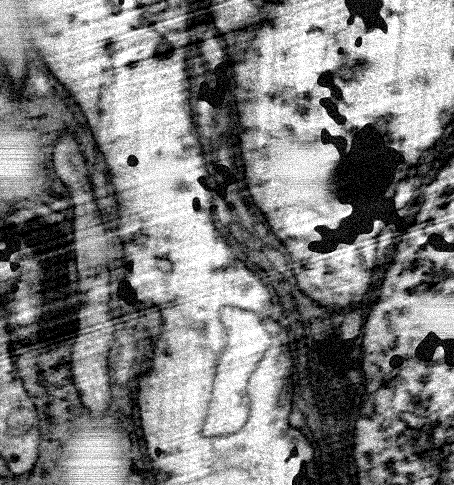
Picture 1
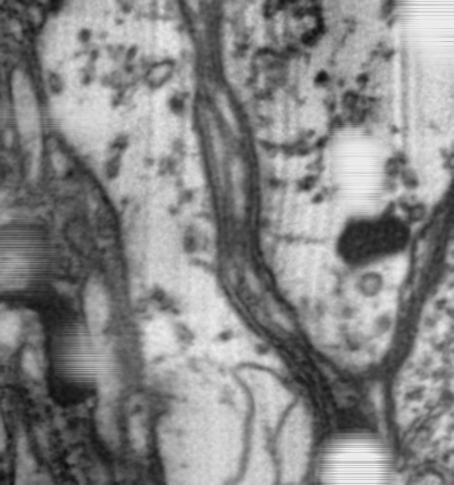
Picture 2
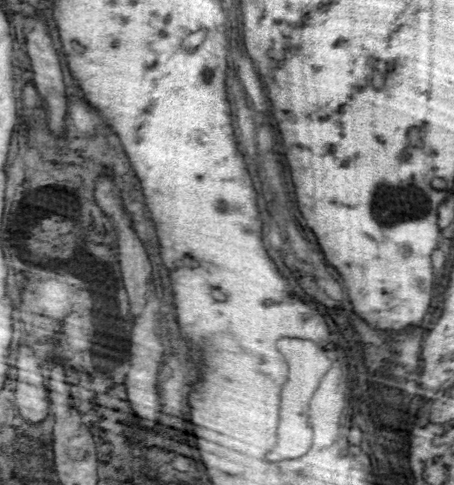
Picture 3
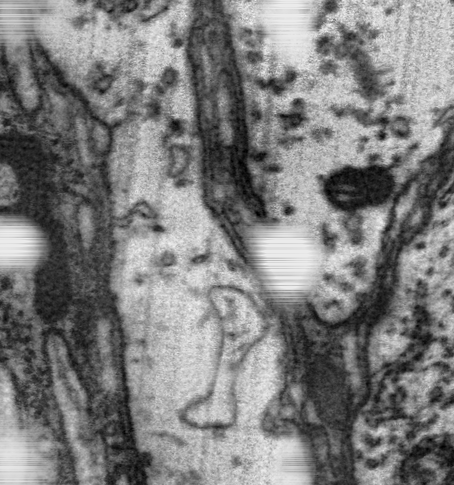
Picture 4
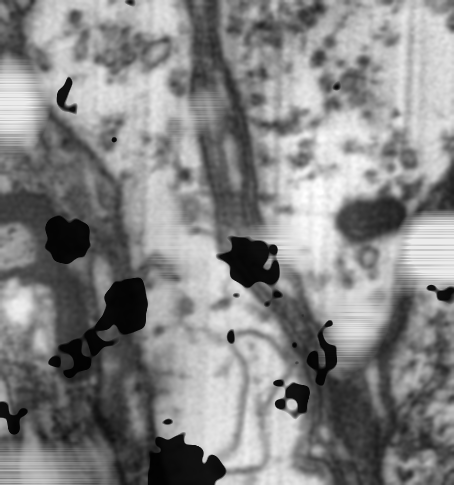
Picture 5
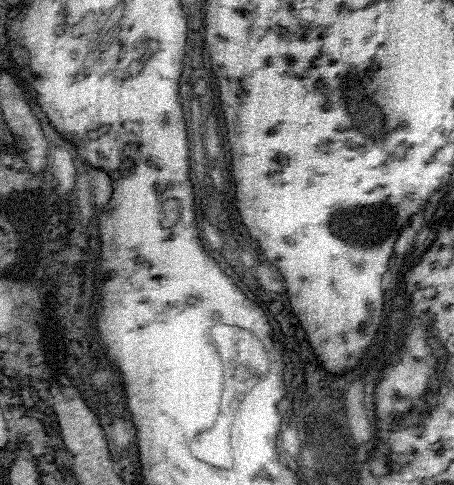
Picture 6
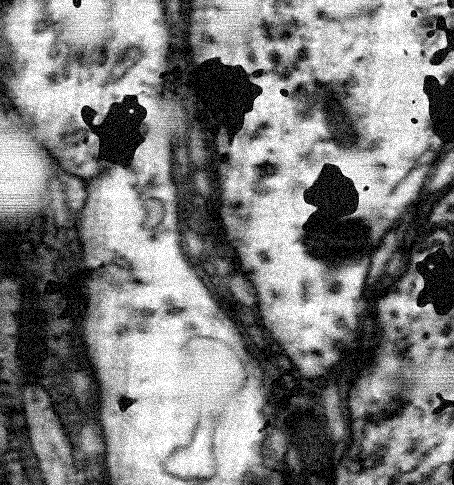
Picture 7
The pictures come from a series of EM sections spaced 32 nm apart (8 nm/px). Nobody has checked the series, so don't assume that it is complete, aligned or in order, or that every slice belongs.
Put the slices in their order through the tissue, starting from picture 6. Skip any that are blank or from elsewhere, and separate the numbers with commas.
6, 7, 4, 5, 2, 3, 1

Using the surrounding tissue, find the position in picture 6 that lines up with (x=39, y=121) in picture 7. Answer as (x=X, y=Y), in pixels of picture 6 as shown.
(x=65, y=116)

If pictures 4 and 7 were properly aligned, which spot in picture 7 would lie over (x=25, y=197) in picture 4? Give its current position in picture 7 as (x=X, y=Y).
(x=2, y=253)

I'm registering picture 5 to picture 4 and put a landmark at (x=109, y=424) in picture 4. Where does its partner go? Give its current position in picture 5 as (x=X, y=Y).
(x=140, y=477)

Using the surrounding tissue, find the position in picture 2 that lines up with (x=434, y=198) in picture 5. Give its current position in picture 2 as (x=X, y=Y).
(x=438, y=220)

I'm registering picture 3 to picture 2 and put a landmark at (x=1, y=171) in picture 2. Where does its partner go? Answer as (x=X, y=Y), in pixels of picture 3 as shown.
(x=25, y=131)

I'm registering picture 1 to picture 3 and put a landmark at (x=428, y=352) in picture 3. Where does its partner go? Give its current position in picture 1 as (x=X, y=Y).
(x=369, y=339)

